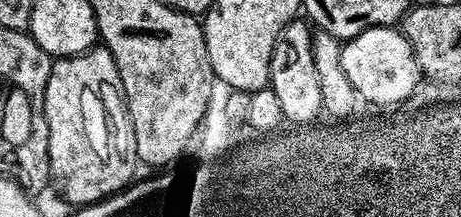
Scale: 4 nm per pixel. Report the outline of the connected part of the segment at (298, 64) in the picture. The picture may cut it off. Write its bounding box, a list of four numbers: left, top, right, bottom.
[268,18,324,124]

